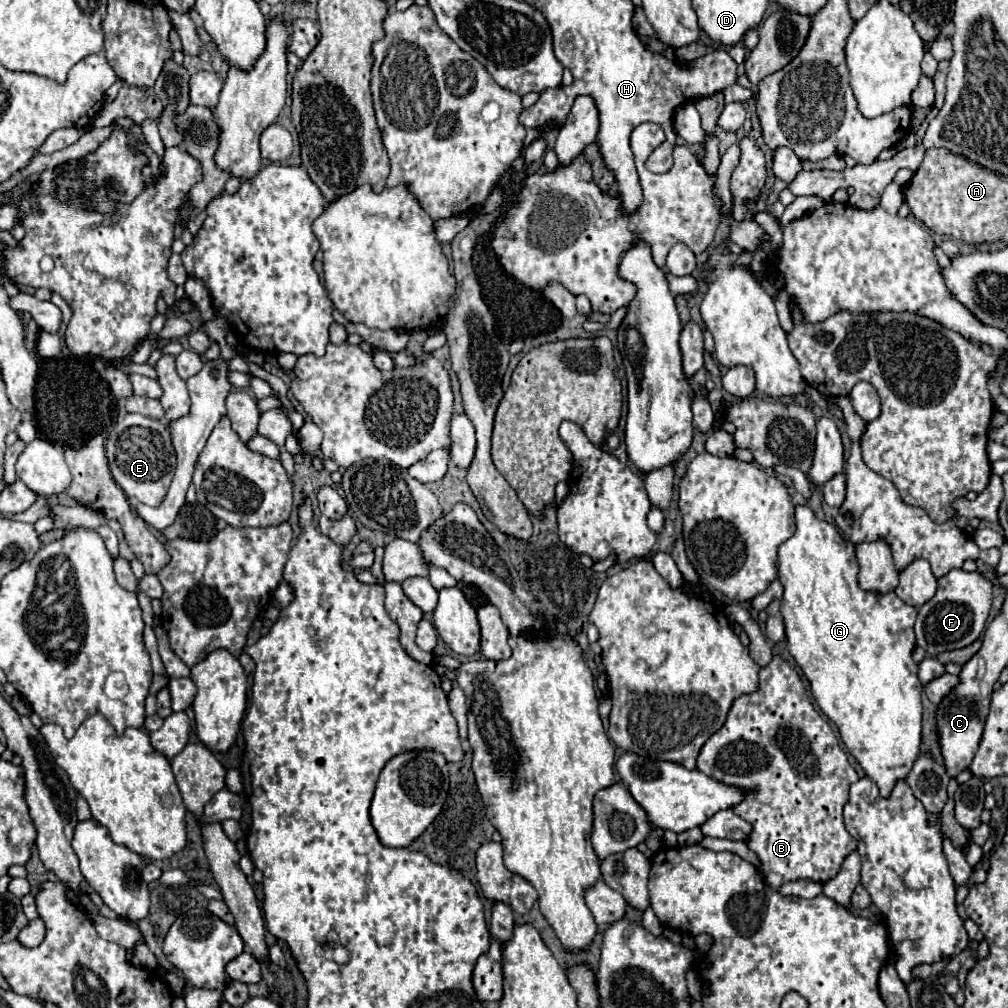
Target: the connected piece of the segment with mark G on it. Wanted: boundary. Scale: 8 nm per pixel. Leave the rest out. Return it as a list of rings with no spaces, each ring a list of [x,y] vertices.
[[[796,505],[794,519],[796,533],[778,549],[778,579],[784,587],[780,613],[786,625],[788,651],[810,681],[822,713],[838,727],[848,751],[878,785],[880,795],[890,797],[894,783],[908,775],[920,753],[922,683],[916,675],[918,665],[912,659],[918,609],[898,599],[894,591],[874,593],[858,585],[854,545],[838,533],[836,525],[818,519],[808,505]]]

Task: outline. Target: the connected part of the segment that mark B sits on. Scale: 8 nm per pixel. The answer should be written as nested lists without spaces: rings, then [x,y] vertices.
[[[774,655],[772,661],[760,669],[758,673],[758,689],[750,695],[740,695],[738,699],[734,699],[730,711],[728,711],[728,717],[724,721],[724,725],[704,743],[704,747],[700,749],[700,755],[698,755],[698,761],[696,761],[696,769],[706,773],[708,777],[724,783],[724,785],[732,785],[732,787],[738,787],[744,791],[744,799],[732,807],[732,811],[736,815],[740,815],[744,821],[748,821],[752,825],[752,833],[748,835],[746,839],[746,845],[750,851],[756,853],[756,857],[760,859],[762,863],[762,873],[764,873],[764,879],[766,879],[766,885],[774,891],[778,891],[780,885],[788,883],[788,881],[796,881],[796,879],[808,879],[808,881],[816,881],[816,883],[826,883],[828,879],[832,879],[838,871],[840,871],[840,865],[842,861],[846,859],[848,853],[852,853],[856,849],[856,839],[846,831],[844,827],[844,821],[842,821],[842,807],[844,803],[848,801],[848,787],[852,781],[858,781],[858,773],[856,769],[850,765],[846,753],[842,751],[840,743],[838,743],[838,737],[834,735],[828,719],[818,713],[798,677],[798,673],[790,667],[790,663],[786,659],[782,659],[780,655]]]

